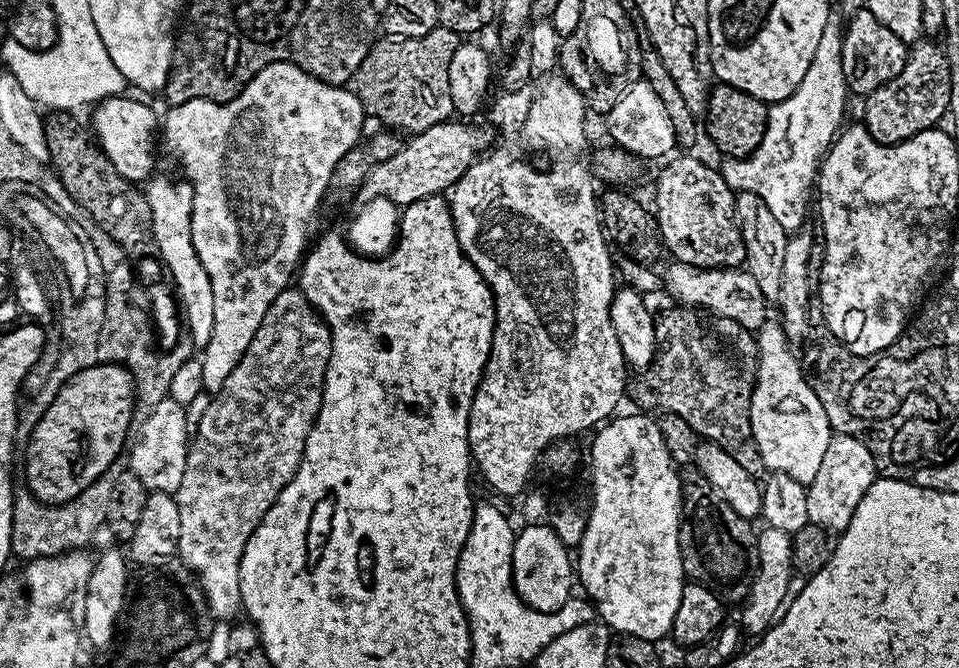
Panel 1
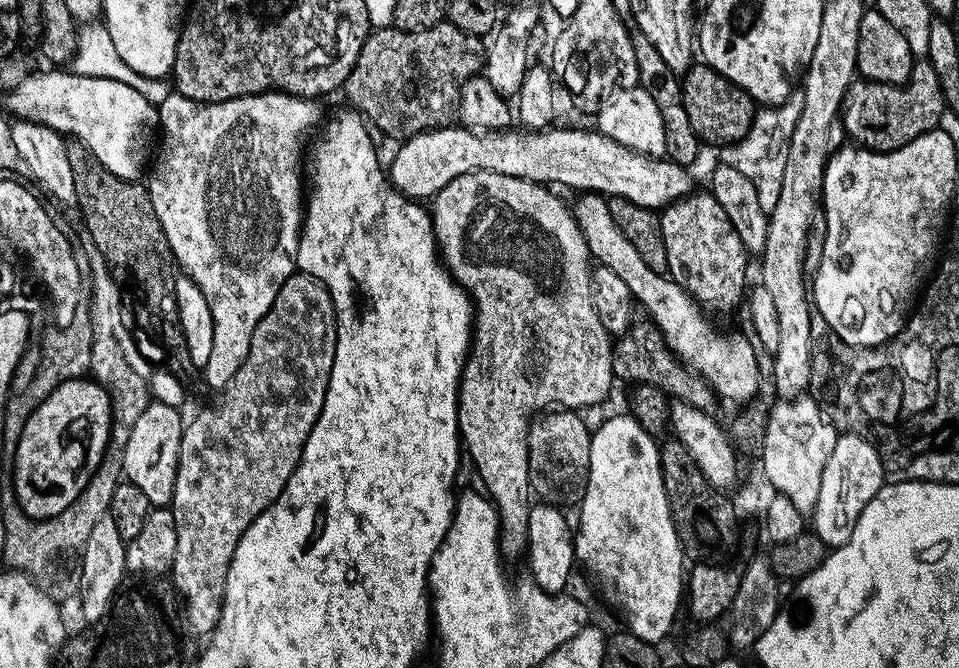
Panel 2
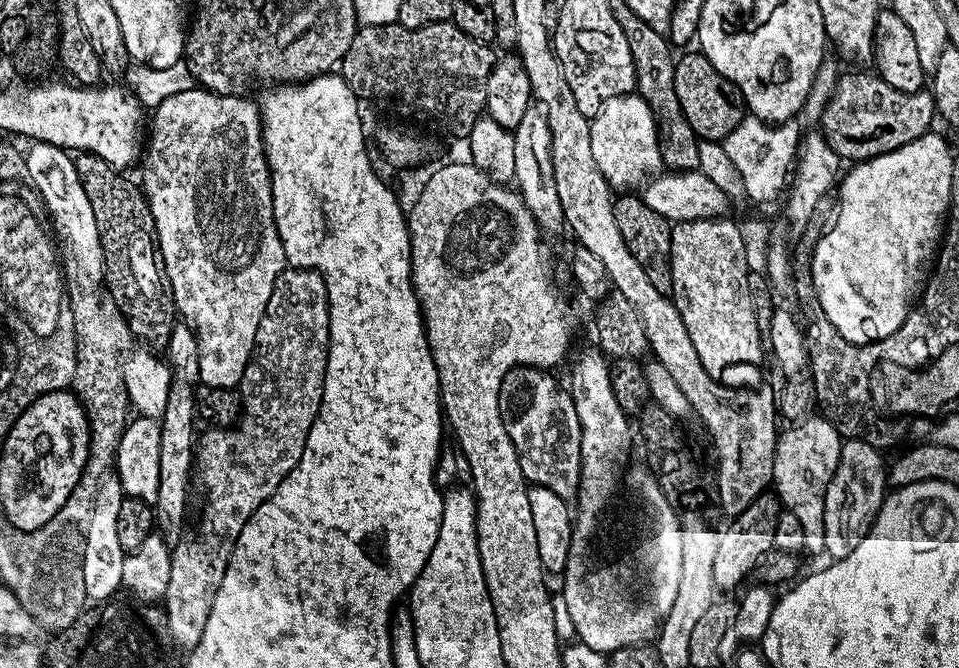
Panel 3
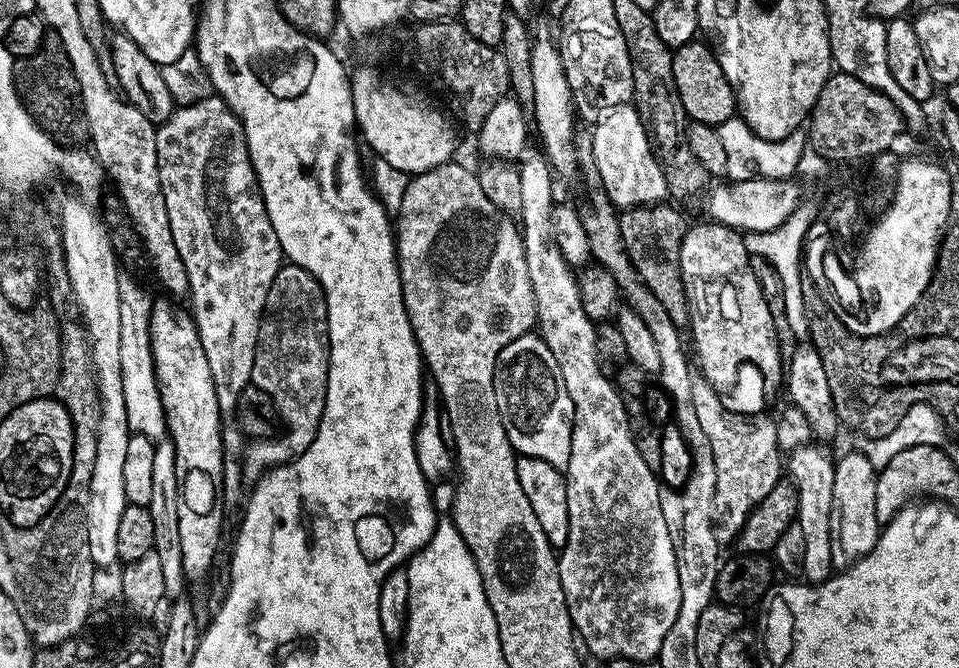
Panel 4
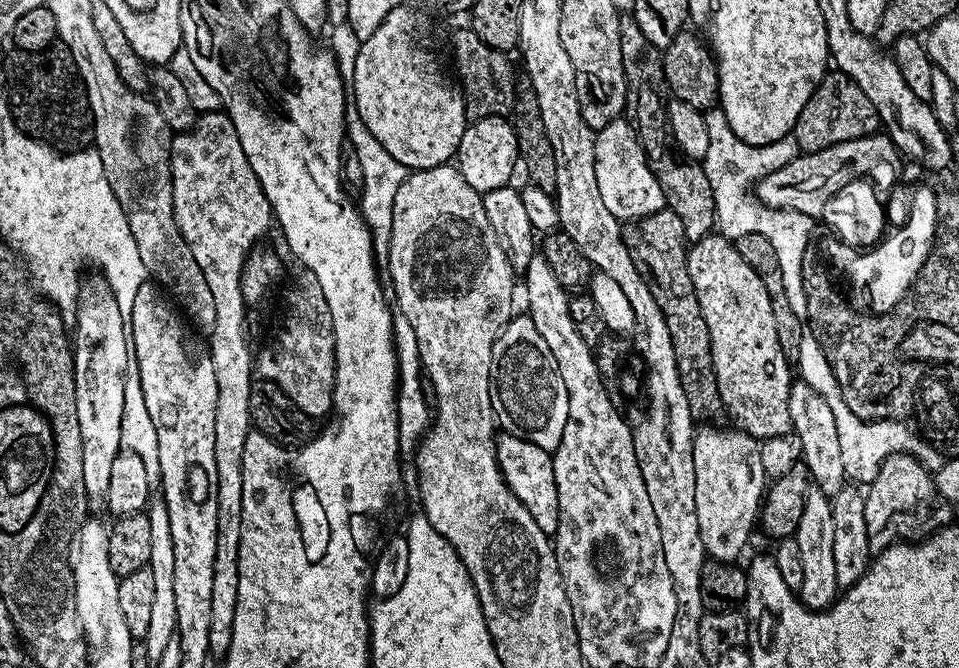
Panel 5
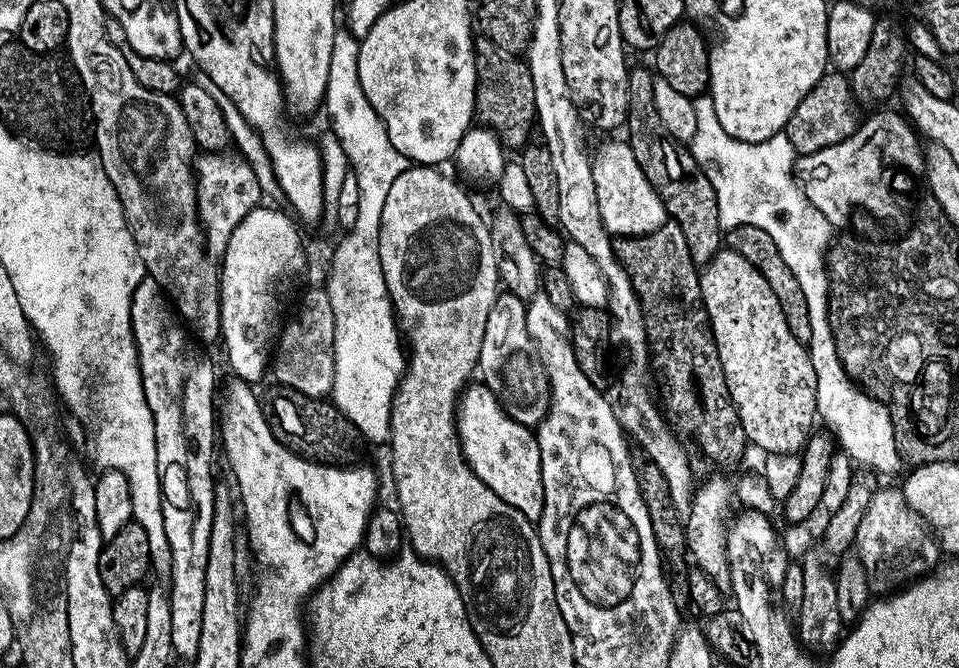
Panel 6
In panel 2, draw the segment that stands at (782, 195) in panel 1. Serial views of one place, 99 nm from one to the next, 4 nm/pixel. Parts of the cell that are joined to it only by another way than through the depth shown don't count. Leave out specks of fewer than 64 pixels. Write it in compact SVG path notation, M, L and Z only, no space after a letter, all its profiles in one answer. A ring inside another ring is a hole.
M793 94L783 104L764 106L752 119L746 138L736 144L729 144L719 149L719 159L725 164L734 166L734 170L742 170L750 182L758 190L758 203L762 210L771 213L778 202L778 194L782 194L782 170L786 170L786 154L790 146L790 138L804 106L803 95Z

